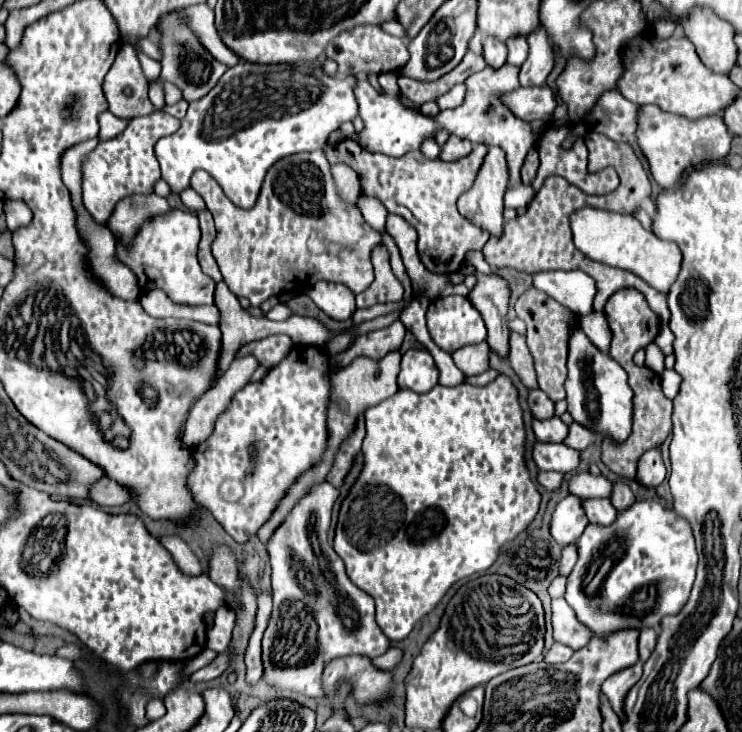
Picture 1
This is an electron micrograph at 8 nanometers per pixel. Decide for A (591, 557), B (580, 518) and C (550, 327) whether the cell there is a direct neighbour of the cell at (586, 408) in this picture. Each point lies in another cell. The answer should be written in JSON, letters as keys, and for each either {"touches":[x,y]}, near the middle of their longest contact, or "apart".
{"A":"apart","B":"apart","C":{"touches":[566,358]}}

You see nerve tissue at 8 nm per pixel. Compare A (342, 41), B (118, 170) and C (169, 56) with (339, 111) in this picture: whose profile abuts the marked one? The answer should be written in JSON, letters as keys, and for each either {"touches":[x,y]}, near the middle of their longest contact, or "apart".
{"A":{"touches":[345,75]},"B":{"touches":[155,145]},"C":{"touches":[211,89]}}

